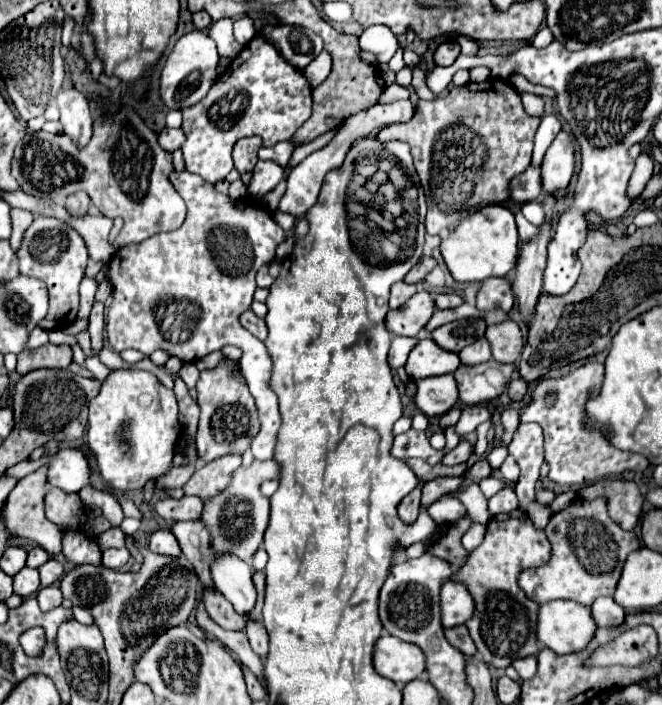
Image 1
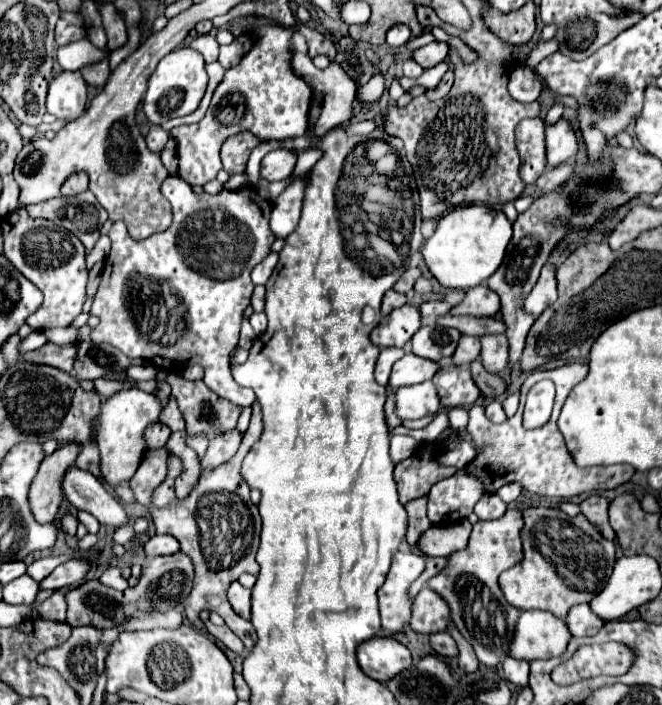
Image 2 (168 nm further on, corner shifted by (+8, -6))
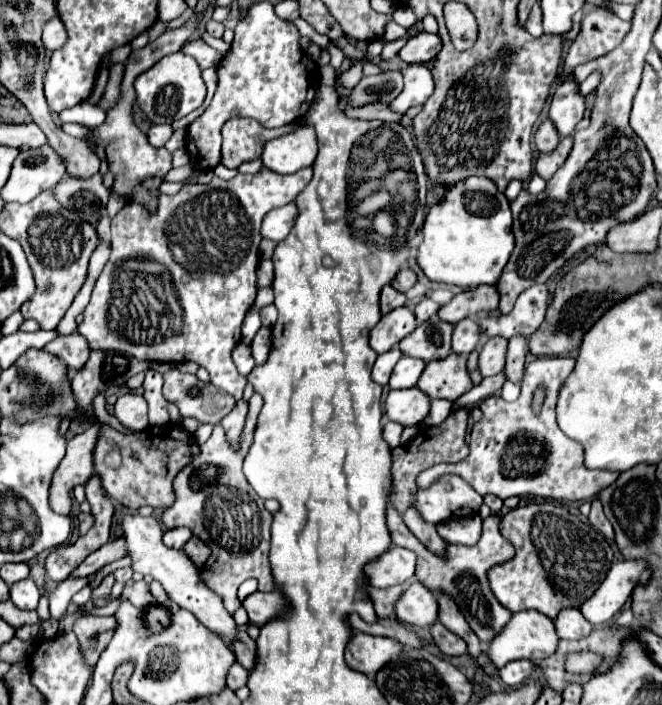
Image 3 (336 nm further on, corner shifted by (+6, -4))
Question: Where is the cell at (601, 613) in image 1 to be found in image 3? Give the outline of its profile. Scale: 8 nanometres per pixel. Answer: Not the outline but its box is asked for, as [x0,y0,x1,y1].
[555,609,593,639]

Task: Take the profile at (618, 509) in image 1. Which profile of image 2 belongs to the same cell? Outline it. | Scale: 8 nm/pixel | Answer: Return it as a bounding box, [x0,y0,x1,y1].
[579,495,615,539]

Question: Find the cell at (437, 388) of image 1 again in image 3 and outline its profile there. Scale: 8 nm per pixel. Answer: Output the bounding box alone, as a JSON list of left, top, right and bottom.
[385,387,431,425]

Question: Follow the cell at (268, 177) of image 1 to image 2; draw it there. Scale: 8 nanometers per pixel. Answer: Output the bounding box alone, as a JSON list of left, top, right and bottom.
[261,151,297,181]

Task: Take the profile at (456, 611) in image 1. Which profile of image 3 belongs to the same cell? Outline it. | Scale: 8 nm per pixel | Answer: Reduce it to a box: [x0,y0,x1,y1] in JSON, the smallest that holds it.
[395,581,437,627]

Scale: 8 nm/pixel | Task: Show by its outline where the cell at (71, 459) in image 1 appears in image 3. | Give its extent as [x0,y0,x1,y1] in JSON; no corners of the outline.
[123,515,239,643]

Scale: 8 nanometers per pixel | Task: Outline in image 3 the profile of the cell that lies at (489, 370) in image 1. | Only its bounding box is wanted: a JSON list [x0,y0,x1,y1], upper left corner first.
[417,353,473,401]

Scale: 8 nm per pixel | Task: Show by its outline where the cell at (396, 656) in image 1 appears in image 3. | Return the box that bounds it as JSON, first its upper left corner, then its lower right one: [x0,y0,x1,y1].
[345,633,399,677]

